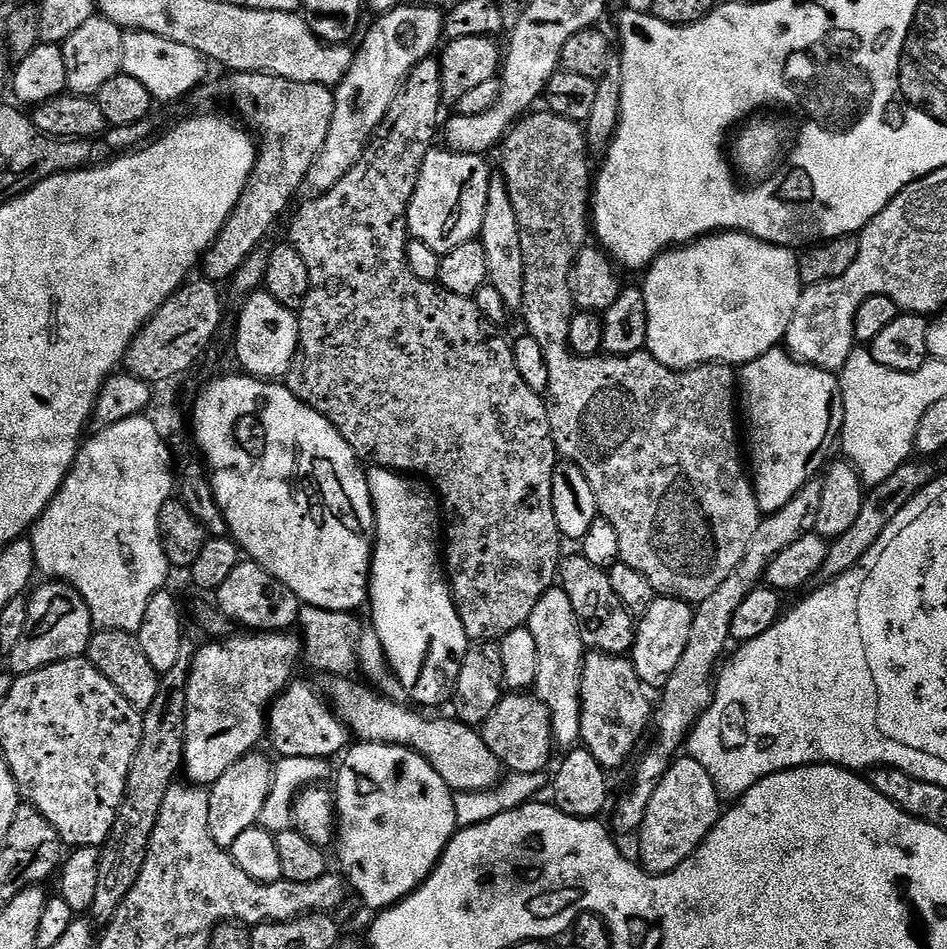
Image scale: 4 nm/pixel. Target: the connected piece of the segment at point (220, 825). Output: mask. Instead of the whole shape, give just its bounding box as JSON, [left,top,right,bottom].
[208,754,273,850]

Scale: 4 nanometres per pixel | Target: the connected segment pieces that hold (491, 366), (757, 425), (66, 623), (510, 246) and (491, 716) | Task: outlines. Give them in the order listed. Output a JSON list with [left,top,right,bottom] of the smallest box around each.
[[286,55,562,642],[738,346,844,514],[6,582,94,676],[478,175,524,310],[482,690,554,772]]

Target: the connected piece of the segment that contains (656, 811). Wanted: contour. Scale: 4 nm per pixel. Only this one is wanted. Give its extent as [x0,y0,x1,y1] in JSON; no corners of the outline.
[638,758,722,874]

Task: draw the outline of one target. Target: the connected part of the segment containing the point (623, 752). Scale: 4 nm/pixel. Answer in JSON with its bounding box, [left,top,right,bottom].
[580,650,652,770]

